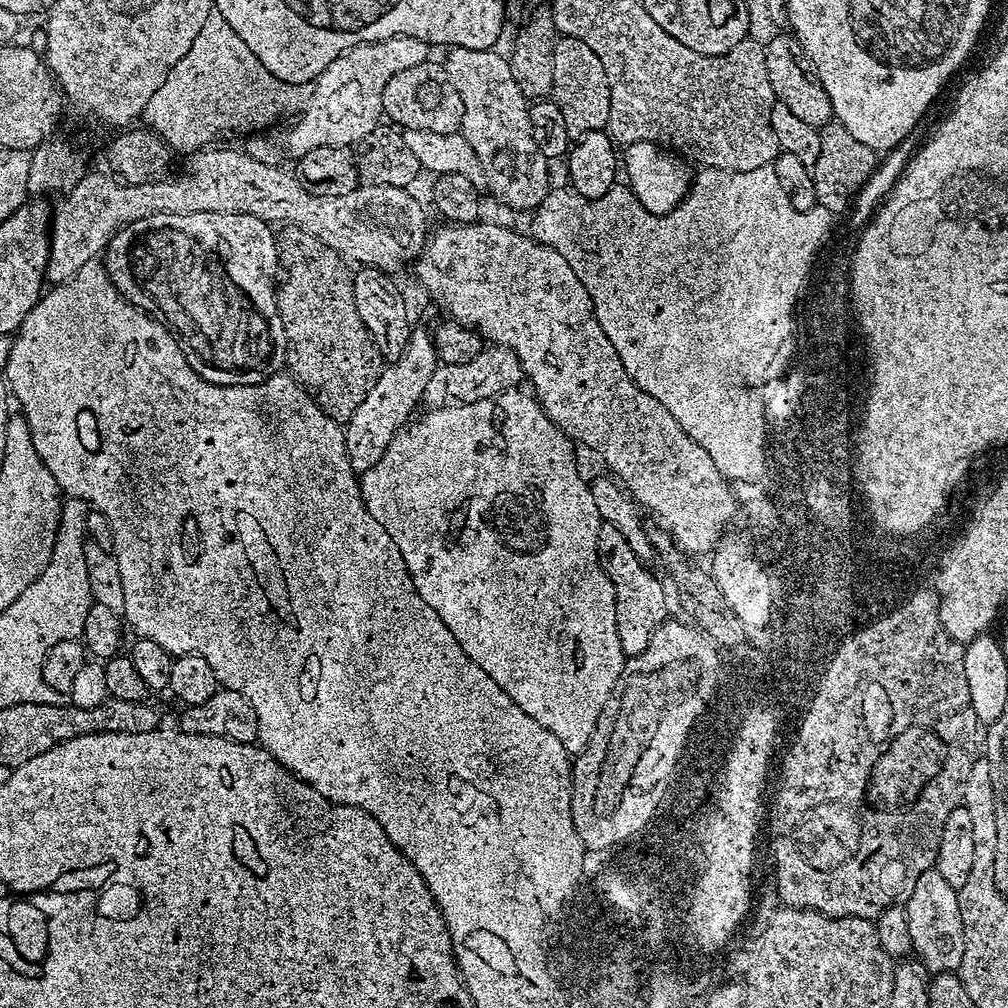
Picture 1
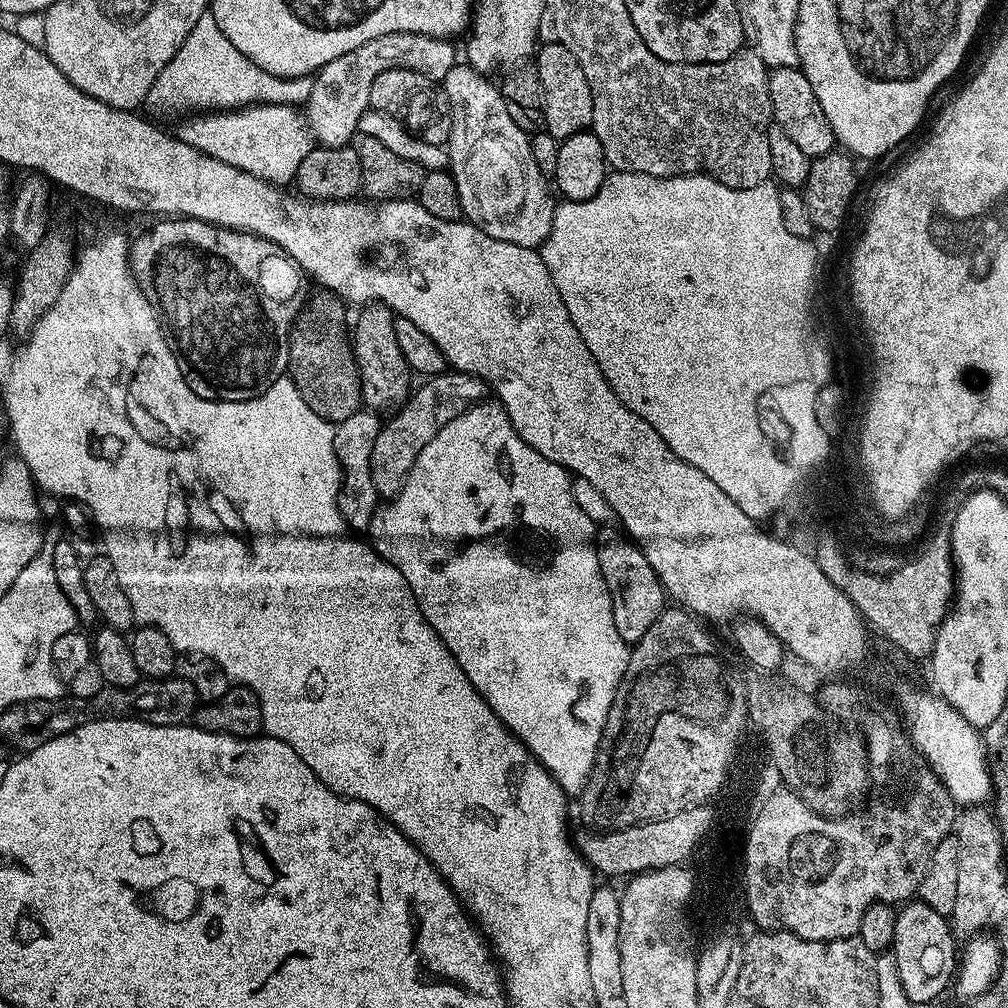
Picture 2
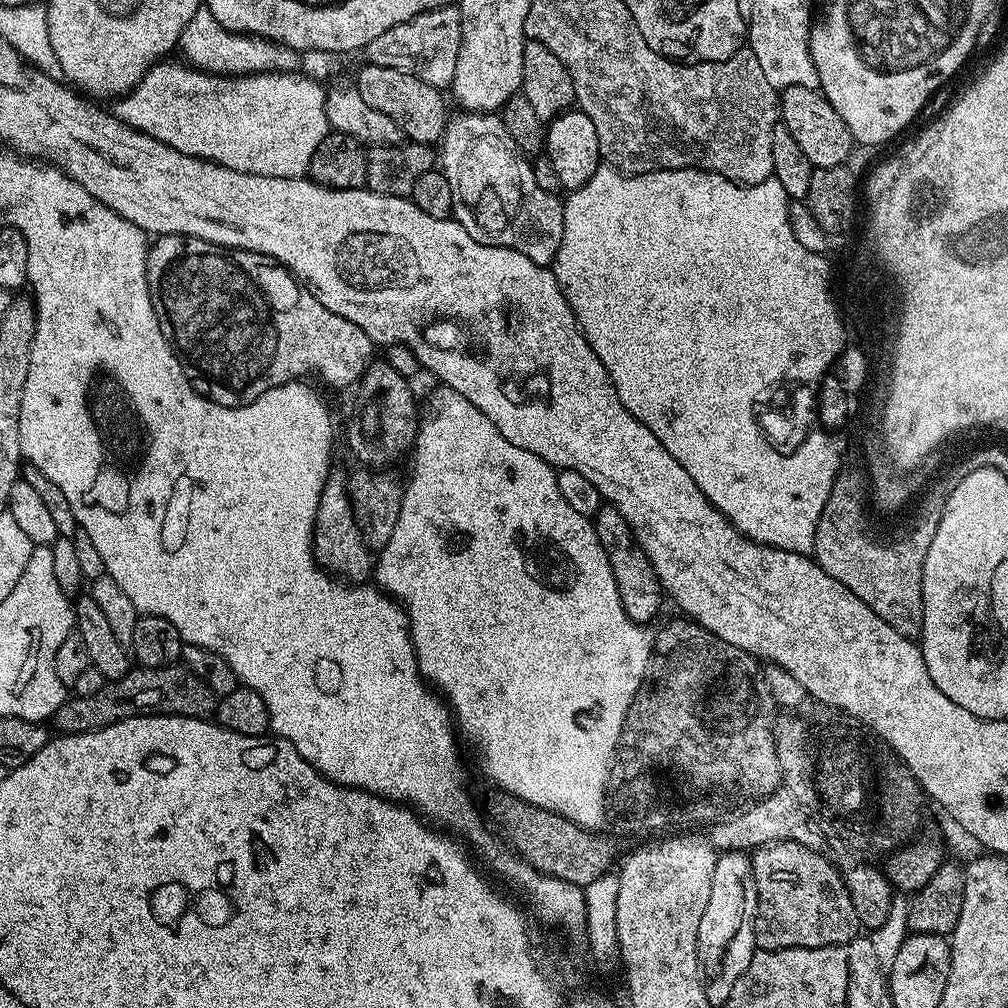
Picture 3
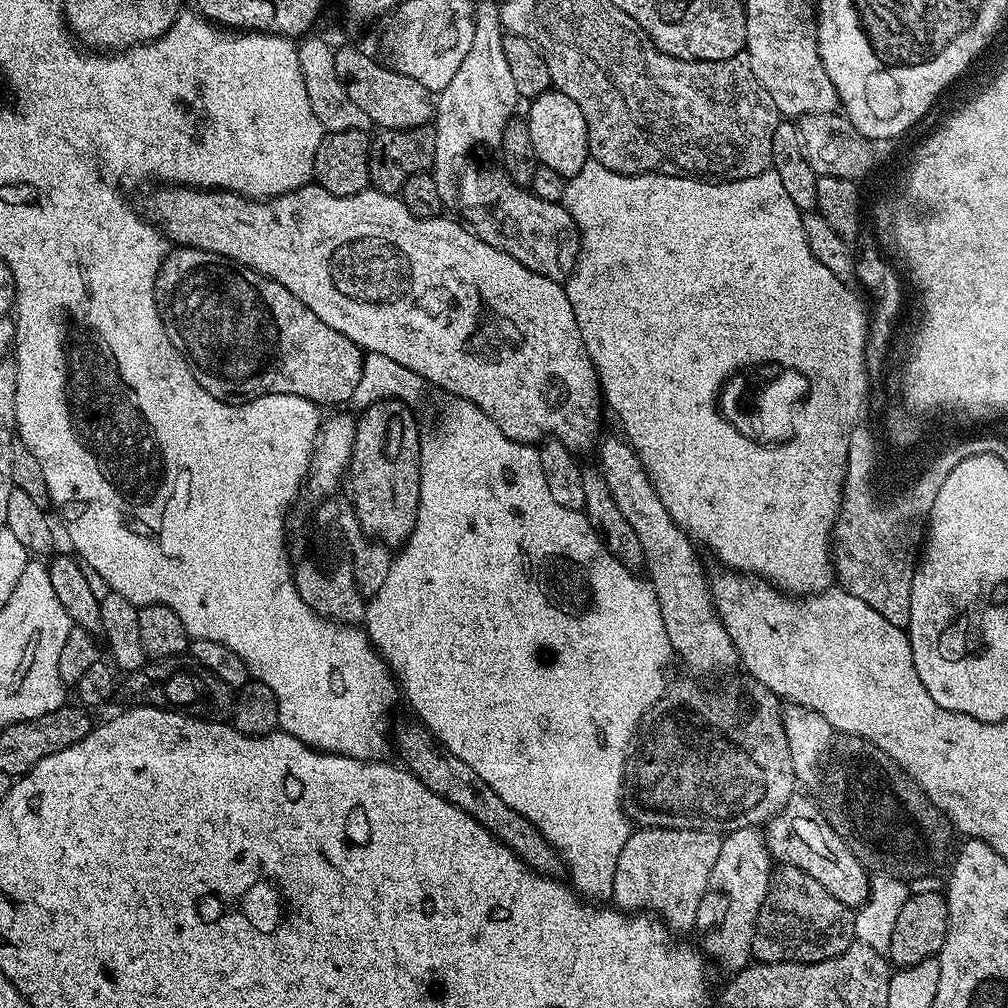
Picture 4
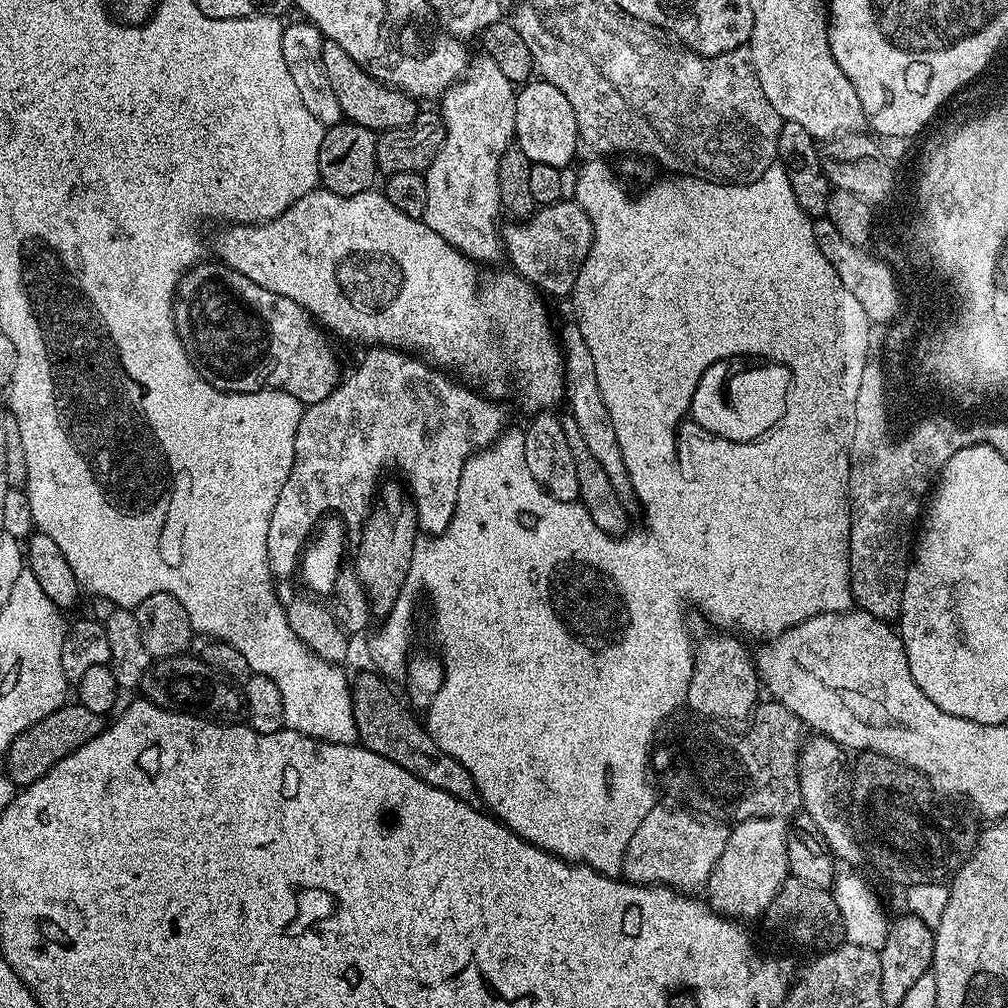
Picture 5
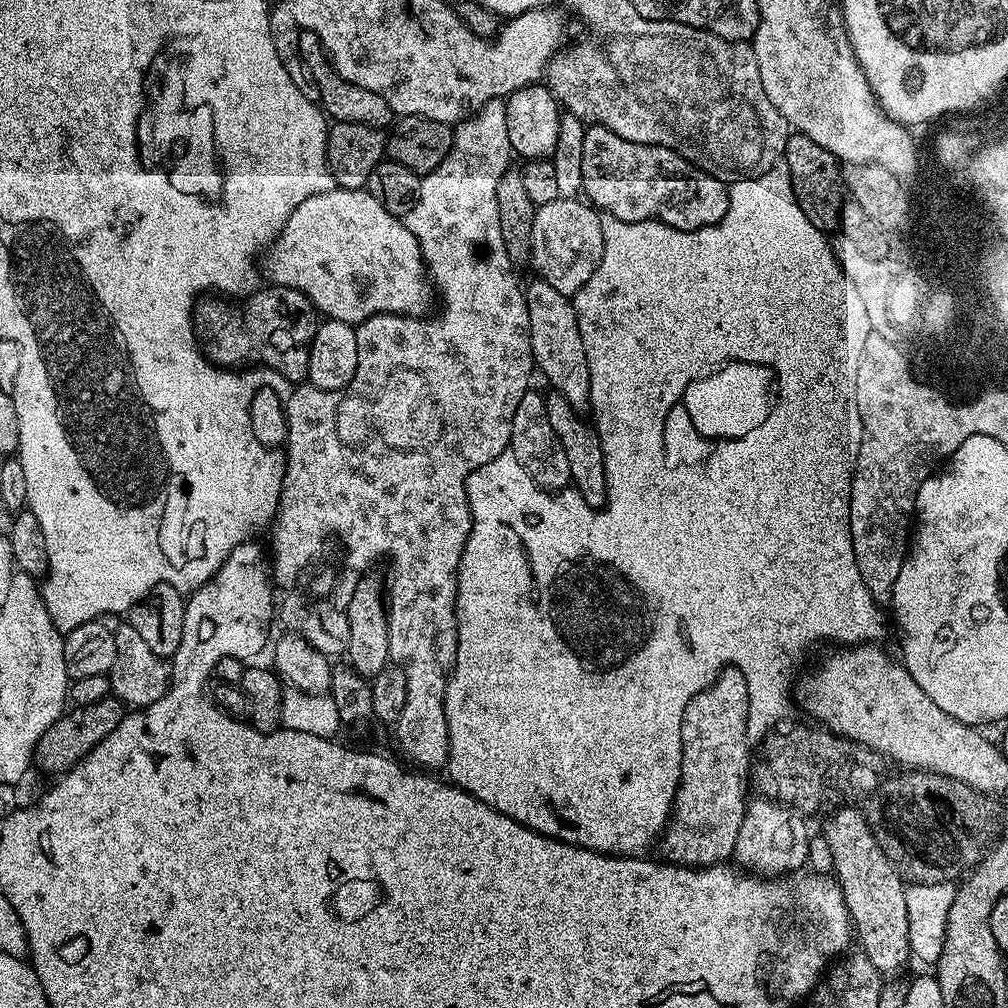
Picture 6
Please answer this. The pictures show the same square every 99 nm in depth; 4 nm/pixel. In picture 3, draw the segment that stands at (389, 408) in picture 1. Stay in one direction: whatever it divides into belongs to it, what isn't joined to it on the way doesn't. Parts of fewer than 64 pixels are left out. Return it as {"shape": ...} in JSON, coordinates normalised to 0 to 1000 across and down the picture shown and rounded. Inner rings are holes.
{"shape":[[[326,467],[319,494],[313,507],[313,527],[310,533],[310,546],[314,560],[322,567],[341,577],[361,577],[370,570],[371,549],[361,537],[361,530],[353,517],[353,505],[349,499],[347,472],[343,467]]]}

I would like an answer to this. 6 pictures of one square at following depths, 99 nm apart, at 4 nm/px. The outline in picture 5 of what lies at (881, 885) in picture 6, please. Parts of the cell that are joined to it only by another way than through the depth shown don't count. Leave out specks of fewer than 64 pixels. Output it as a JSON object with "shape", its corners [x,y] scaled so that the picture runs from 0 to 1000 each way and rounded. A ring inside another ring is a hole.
{"shape":[[[826,734],[821,738],[808,738],[800,752],[794,752],[794,788],[799,799],[806,803],[806,817],[814,833],[821,839],[821,844],[825,846],[830,854],[841,859],[853,859],[859,853],[859,845],[855,840],[853,831],[845,819],[842,803],[833,794],[829,794],[831,783],[829,783],[829,766],[831,762],[825,762],[829,756],[831,744],[825,740],[833,740]]]}

